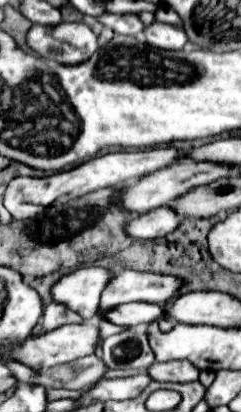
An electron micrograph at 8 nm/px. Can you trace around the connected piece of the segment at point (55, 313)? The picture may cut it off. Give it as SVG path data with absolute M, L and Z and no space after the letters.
M48 304L44 308L44 316L42 316L42 326L44 330L56 330L64 324L78 324L82 322L82 318L76 312L70 312L66 306L62 304Z

